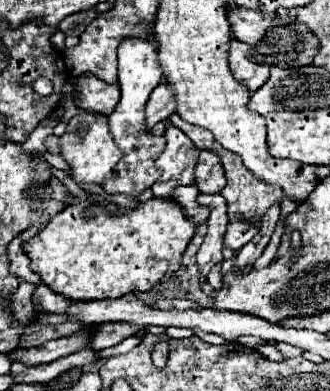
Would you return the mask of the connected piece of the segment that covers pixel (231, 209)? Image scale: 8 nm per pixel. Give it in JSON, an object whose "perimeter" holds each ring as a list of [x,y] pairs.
{"perimeter":[[[221,154],[221,164],[225,168],[227,184],[221,196],[227,200],[229,220],[263,220],[265,212],[283,200],[281,188],[273,188],[257,180],[247,168],[243,168],[239,156]]]}

